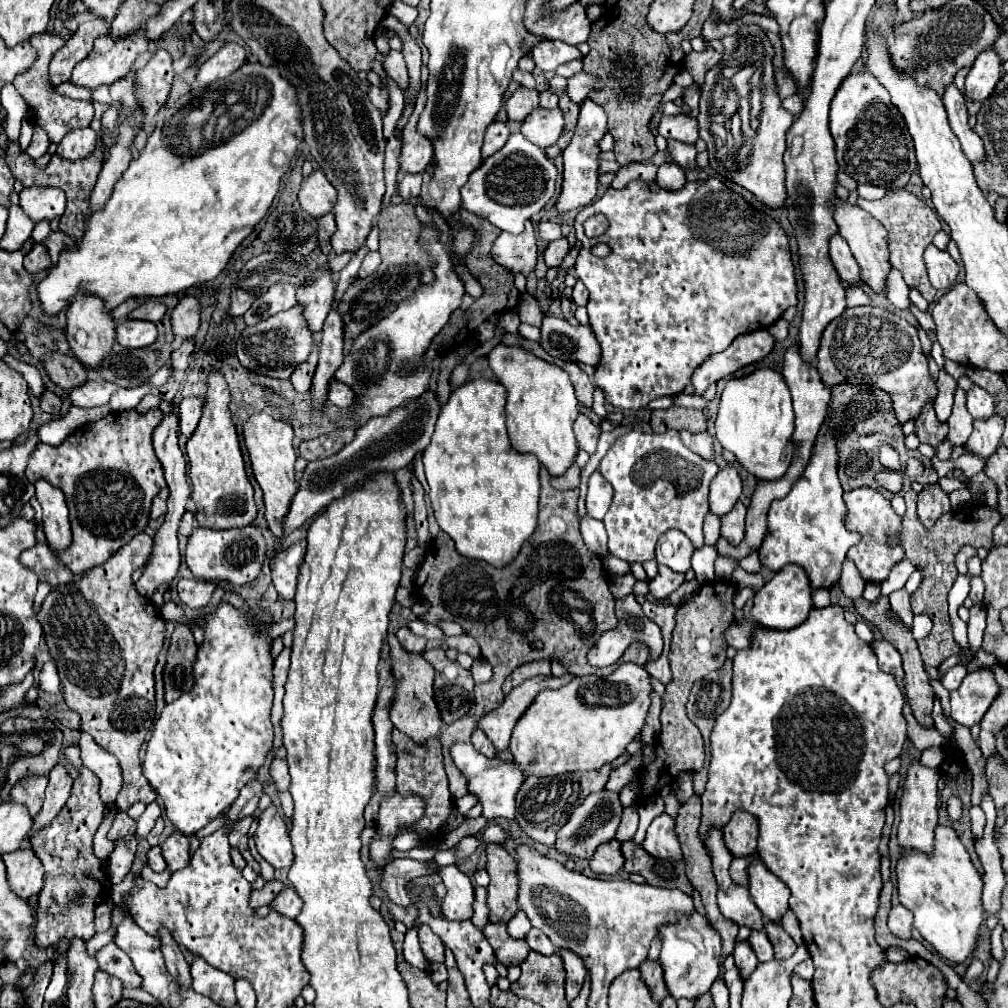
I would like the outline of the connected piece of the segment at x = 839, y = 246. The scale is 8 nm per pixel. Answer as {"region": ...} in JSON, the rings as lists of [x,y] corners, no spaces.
{"region":[[[835,234],[831,238],[829,254],[831,254],[831,260],[833,260],[841,280],[847,282],[849,286],[861,286],[861,280],[857,280],[857,260],[853,260],[849,246],[845,244],[845,240],[839,234]]]}

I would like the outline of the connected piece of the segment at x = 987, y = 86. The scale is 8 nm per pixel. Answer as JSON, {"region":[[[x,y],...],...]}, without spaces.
{"region":[[[987,48],[985,52],[981,52],[977,56],[975,64],[971,66],[971,70],[967,74],[967,80],[965,80],[967,96],[971,100],[981,100],[983,102],[993,92],[1001,74],[1003,74],[1001,56],[997,54],[995,48]]]}

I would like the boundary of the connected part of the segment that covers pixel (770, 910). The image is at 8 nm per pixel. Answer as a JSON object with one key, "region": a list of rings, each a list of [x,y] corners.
{"region":[[[751,856],[749,892],[751,892],[751,898],[757,904],[757,908],[771,922],[779,922],[781,916],[789,908],[789,904],[787,904],[787,900],[791,896],[789,888],[783,884],[781,878],[773,876],[773,872],[769,872],[765,868],[765,864],[761,864],[759,856]]]}

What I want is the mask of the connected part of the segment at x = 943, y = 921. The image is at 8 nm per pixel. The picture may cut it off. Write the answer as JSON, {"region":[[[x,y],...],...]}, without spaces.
{"region":[[[943,824],[935,828],[933,856],[925,856],[925,852],[901,850],[895,872],[899,902],[913,912],[913,926],[919,930],[919,934],[947,960],[965,962],[977,944],[979,924],[983,918],[983,880],[981,874],[973,868],[969,854],[959,842],[955,830]]]}

